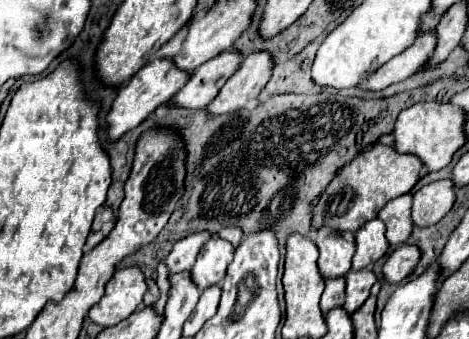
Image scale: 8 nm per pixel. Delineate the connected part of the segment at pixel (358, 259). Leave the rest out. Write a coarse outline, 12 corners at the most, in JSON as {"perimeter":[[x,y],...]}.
{"perimeter":[[369,220],[355,232],[353,270],[385,256],[385,224]]}

